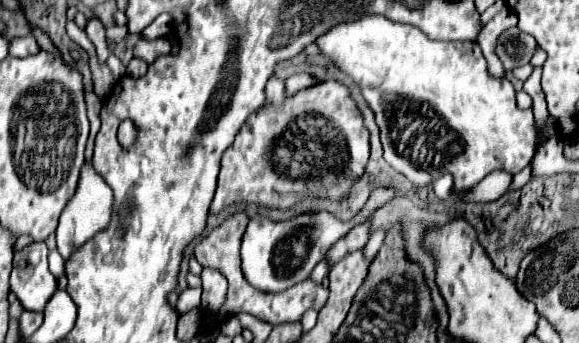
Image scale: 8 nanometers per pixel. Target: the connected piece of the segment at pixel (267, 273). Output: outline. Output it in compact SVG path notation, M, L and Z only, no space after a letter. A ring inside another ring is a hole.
M383 187L373 189L369 203L351 221L339 221L335 215L331 215L325 209L309 211L287 221L271 221L263 215L255 215L249 221L241 243L241 261L243 261L245 279L253 287L263 291L285 291L295 283L301 283L311 275L313 267L325 257L329 247L335 245L335 241L347 235L355 225L369 221L369 217L379 207L387 205L395 195L397 195L395 189L383 189Z

